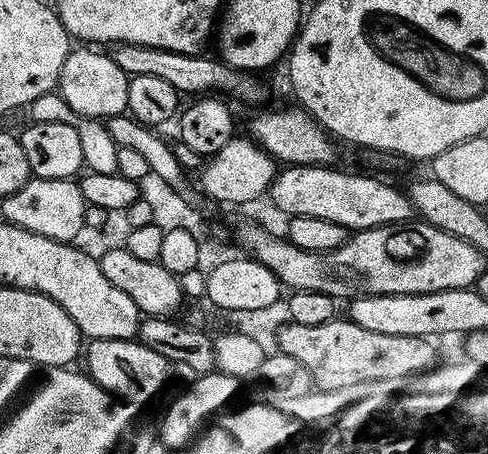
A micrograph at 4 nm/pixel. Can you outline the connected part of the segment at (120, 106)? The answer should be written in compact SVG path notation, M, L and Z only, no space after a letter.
M74 47L64 59L64 67L60 67L56 93L62 96L63 103L72 112L82 117L121 117L126 113L129 82L130 77L116 67L109 52L94 47Z

